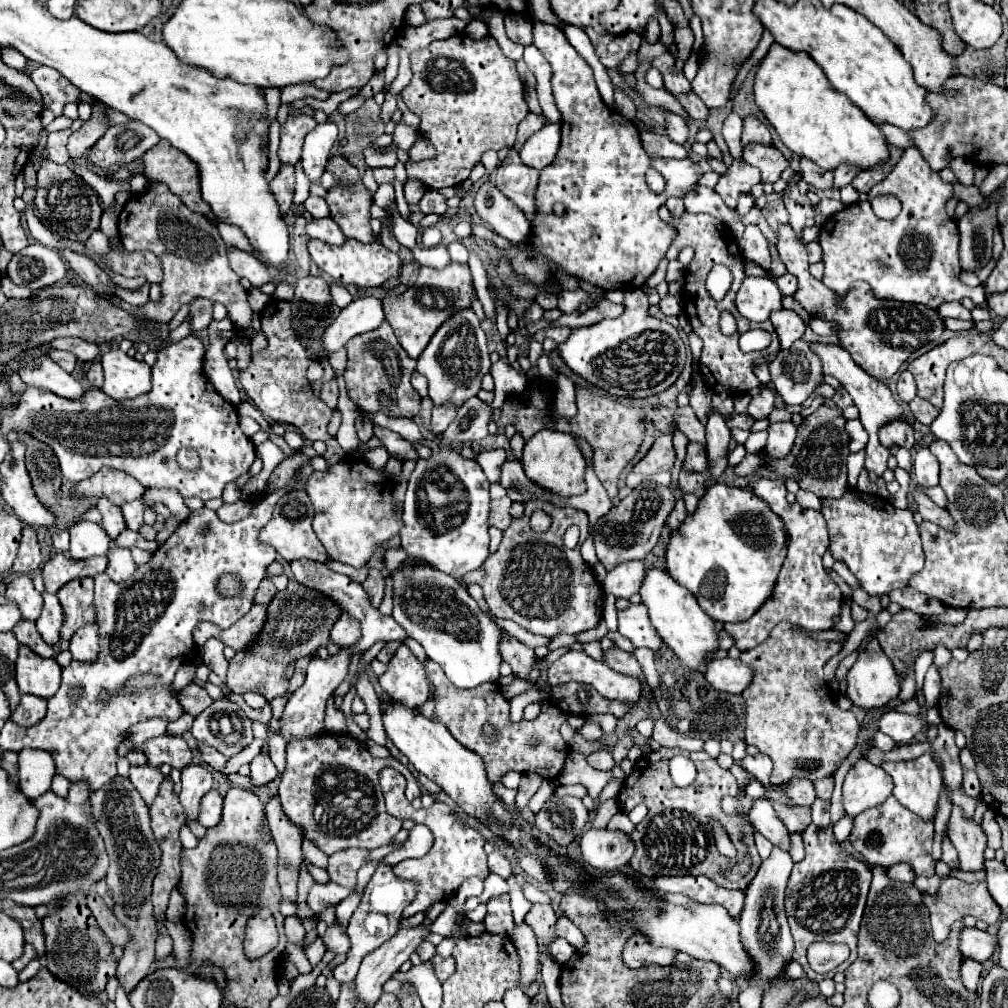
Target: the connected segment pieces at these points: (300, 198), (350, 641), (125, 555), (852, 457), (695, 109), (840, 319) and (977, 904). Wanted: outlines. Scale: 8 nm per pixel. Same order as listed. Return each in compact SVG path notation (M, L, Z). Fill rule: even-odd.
M301 160L295 166L295 189L293 202L301 204L309 197L310 182L305 175Z
M342 614L342 618L334 624L334 630L330 632L330 640L338 648L350 648L358 642L358 638L362 638L360 622L350 614Z
M112 548L108 554L108 560L110 560L110 566L106 568L106 574L114 582L122 582L136 572L136 564L134 564L128 548Z
M864 449L851 453L847 458L848 484L850 487L856 487L858 477L864 466Z
M694 92L682 94L682 98L678 98L678 102L684 106L684 110L690 114L690 118L700 120L700 122L708 120L708 108L706 108L706 104Z
M790 224L778 226L778 254L784 262L786 270L798 278L798 290L792 296L812 318L834 320L842 326L840 346L850 352L852 360L864 368L872 378L886 380L892 378L902 364L912 358L916 352L928 352L934 346L946 340L946 326L940 318L938 310L922 306L922 304L904 304L894 300L878 300L870 294L870 286L864 282L854 282L850 288L850 296L844 300L834 298L834 292L828 290L820 280L812 278L808 272L808 242L818 240L818 228L804 228L802 236L798 236Z
M942 876L942 886L938 888L936 896L930 896L926 892L922 892L922 900L926 904L926 908L930 910L930 920L932 920L932 936L936 942L944 942L950 934L950 928L956 920L962 920L962 916L970 914L978 920L984 920L986 924L994 924L1000 918L1000 908L998 904L990 898L986 884L984 882L974 882L974 884L966 884L954 876Z

